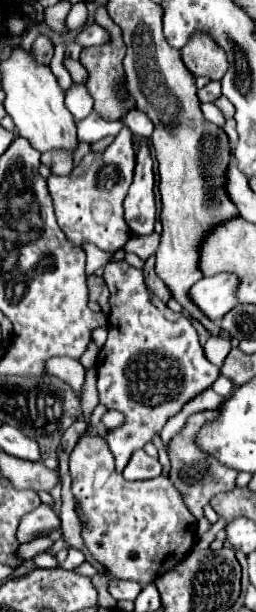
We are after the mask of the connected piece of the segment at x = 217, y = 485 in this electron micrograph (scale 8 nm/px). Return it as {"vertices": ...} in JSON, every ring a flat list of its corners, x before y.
{"vertices":[[203,410,199,414,191,414,185,422,185,426,179,430,179,434,173,436,173,440,169,442,169,460,171,460,171,470,169,470,169,480,173,482,173,486,177,486,179,494,185,500,185,506,189,508,189,512,199,520,203,518,203,508,209,504,209,500,219,494,219,492,229,492,235,488,235,478,237,478,237,470,229,470,227,466,221,466,217,462,217,458,205,458,205,454,201,454,201,450,197,450,197,442,193,442,193,434,197,434,197,430,201,430,201,422,207,422,209,418,213,418,213,410]]}

